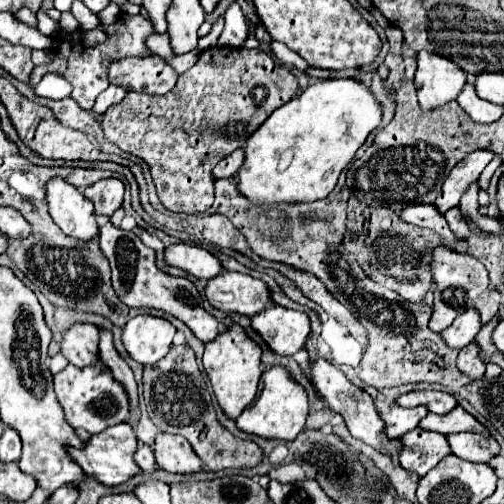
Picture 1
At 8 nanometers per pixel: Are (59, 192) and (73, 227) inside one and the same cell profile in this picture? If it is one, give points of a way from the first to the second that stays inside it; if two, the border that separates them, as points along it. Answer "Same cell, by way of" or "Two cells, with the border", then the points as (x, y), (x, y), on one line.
Same cell, by way of (58, 213)

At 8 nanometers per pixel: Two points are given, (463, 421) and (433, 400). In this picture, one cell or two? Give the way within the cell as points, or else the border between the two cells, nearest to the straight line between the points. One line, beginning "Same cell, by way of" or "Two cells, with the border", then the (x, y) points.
Two cells, with the border (428, 412), (444, 415), (445, 413), (449, 413), (449, 411), (452, 411), (455, 407), (458, 406)

